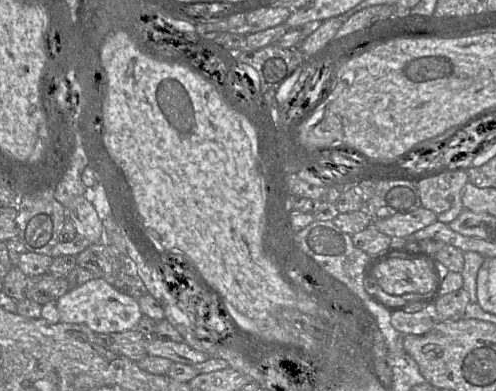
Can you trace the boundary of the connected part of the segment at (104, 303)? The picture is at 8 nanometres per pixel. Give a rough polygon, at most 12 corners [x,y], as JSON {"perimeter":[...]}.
{"perimeter":[[101,277],[55,303],[60,322],[96,334],[136,329],[137,299]]}

